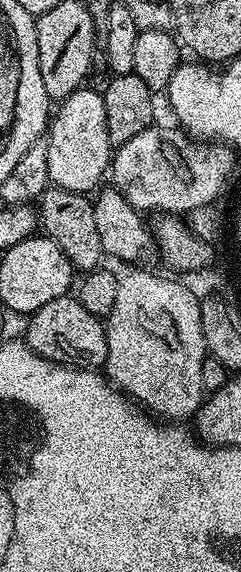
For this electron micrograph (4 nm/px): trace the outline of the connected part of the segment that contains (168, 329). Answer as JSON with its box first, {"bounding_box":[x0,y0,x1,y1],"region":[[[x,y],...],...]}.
{"bounding_box":[106,268,206,420],"region":[[[132,268],[118,284],[118,296],[114,300],[114,312],[106,319],[108,331],[108,360],[106,377],[121,394],[139,404],[149,415],[160,420],[191,419],[206,400],[202,384],[202,364],[206,357],[200,299],[195,298],[183,281],[151,274],[148,268]]]}

